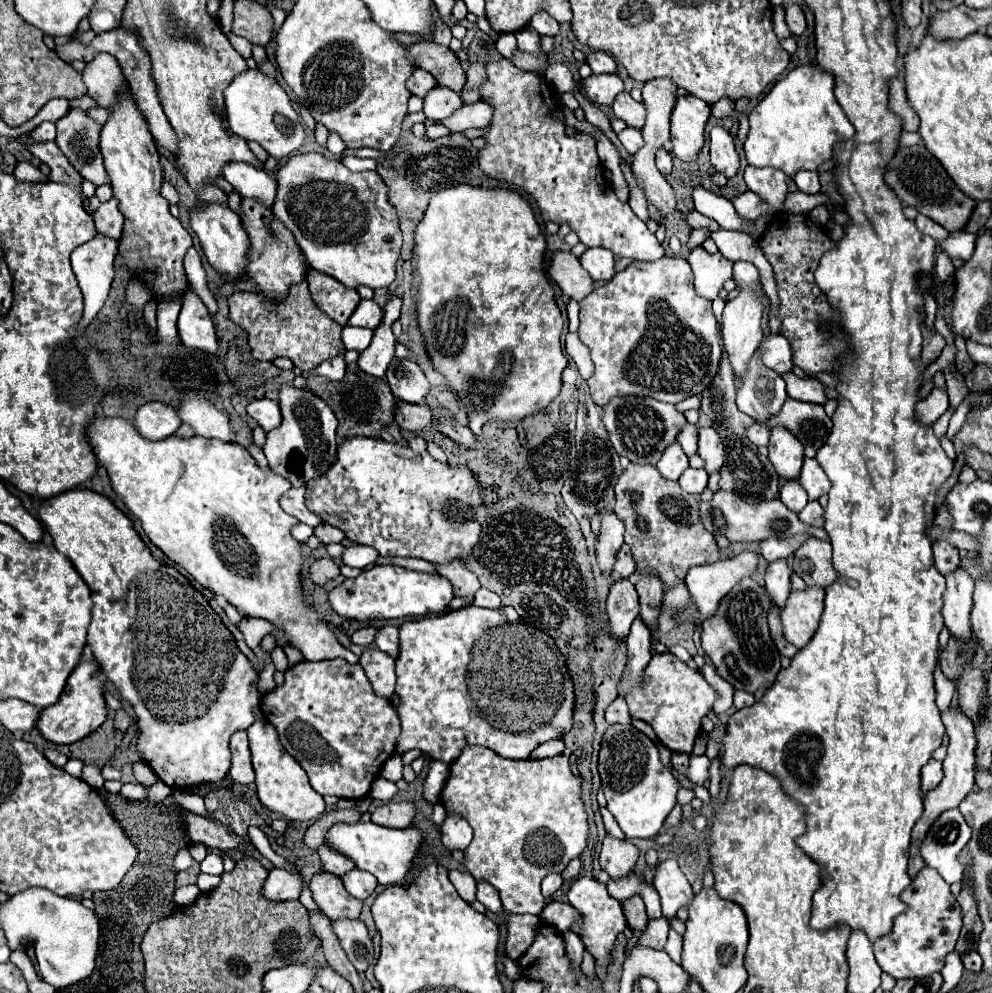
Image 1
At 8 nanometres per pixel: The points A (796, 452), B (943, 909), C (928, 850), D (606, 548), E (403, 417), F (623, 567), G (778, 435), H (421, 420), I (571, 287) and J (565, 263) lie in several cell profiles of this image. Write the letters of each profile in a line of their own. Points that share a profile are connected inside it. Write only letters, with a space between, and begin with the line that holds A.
A G
B
C
D
E H
F
I J

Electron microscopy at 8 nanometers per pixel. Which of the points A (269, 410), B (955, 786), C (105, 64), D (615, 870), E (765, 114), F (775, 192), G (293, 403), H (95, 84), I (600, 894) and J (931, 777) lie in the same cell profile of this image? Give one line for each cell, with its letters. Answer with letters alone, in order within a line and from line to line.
A
B
C H
D
E
F
G
I
J

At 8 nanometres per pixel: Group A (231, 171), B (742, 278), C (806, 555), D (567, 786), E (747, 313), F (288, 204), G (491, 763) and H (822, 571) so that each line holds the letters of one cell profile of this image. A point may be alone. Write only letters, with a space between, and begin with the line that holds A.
A
B E
C H
D G
F

